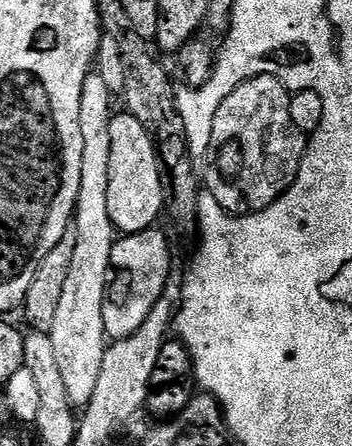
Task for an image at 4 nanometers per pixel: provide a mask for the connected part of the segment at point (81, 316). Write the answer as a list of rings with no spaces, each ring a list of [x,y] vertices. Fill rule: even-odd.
[[[97,74],[85,78],[85,86],[81,90],[81,190],[77,194],[73,217],[73,226],[77,230],[77,247],[61,293],[57,319],[53,322],[49,333],[53,350],[57,353],[57,366],[60,367],[61,378],[65,381],[65,390],[69,390],[69,402],[79,410],[83,410],[93,398],[93,390],[96,389],[97,378],[101,371],[102,356],[109,345],[103,303],[107,297],[111,255],[117,239],[115,227],[109,218],[109,122],[113,115],[111,101],[113,101],[112,92],[105,86],[103,78]]]

